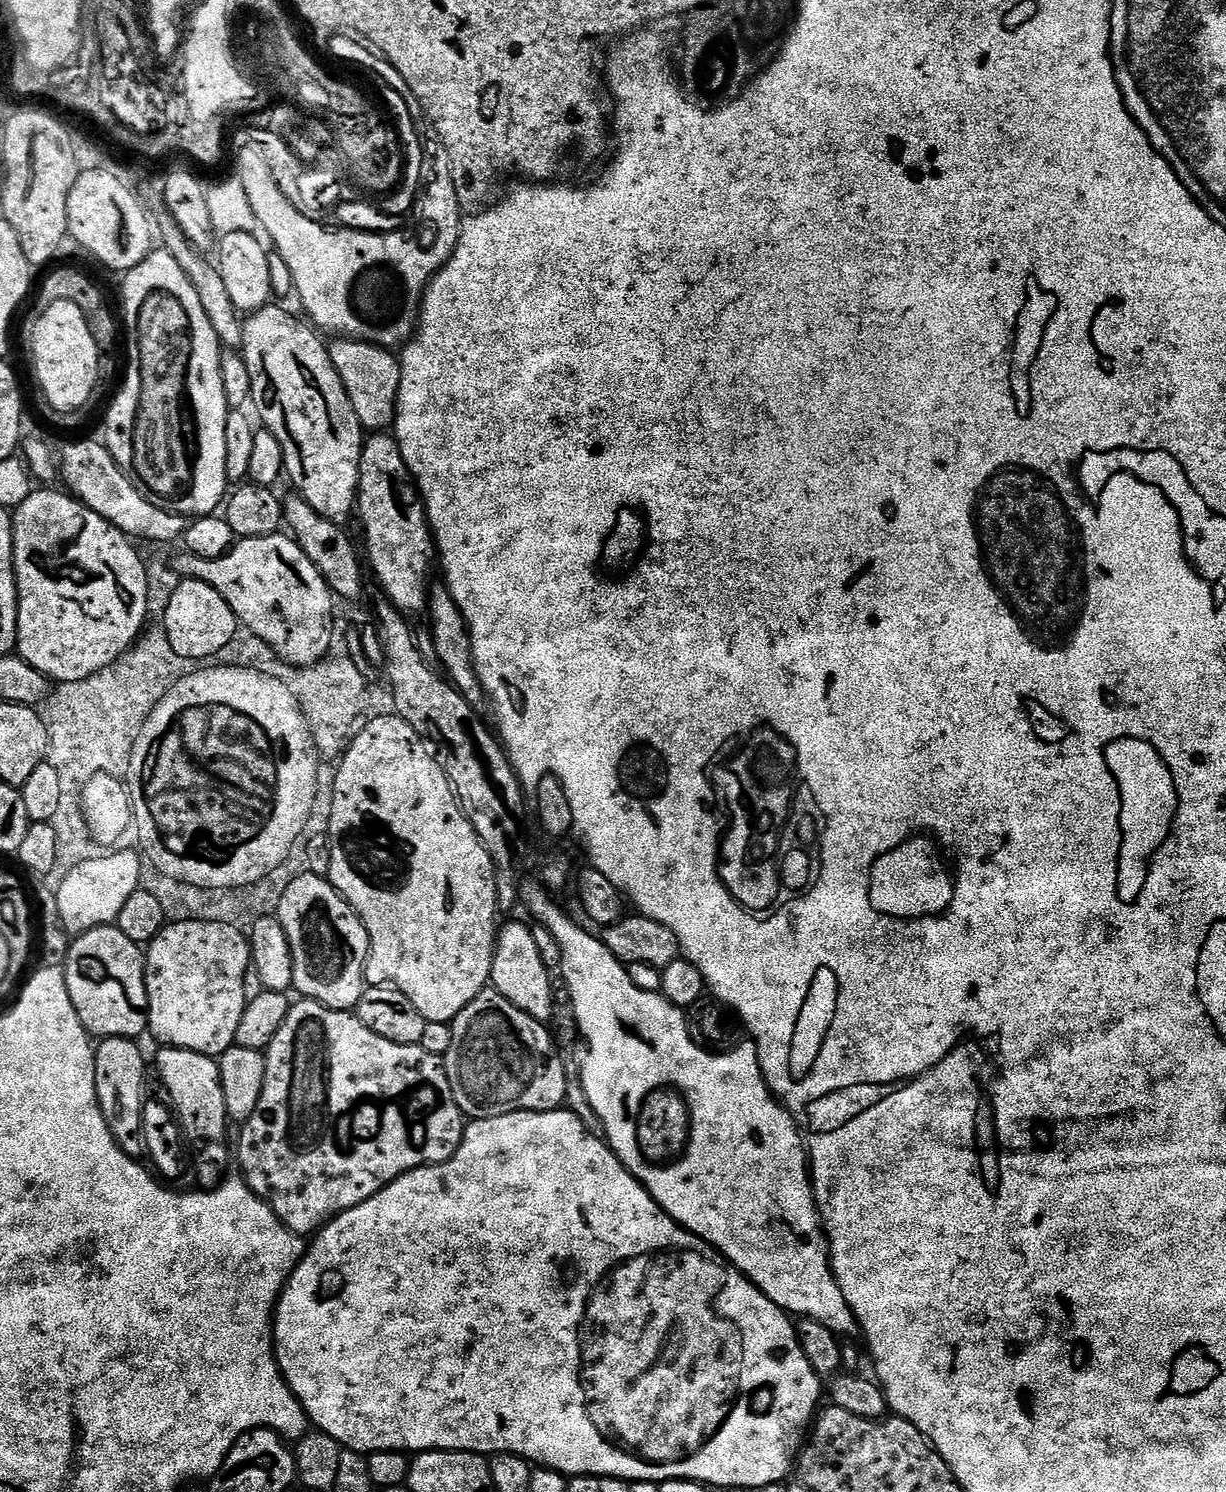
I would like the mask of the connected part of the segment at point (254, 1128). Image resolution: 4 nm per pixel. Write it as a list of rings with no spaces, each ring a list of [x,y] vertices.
[[[300,998],[289,1007],[286,1022],[274,1034],[264,1052],[266,1062],[266,1082],[262,1086],[262,1098],[250,1118],[243,1121],[240,1132],[240,1168],[243,1179],[256,1195],[261,1196],[274,1210],[274,1214],[288,1229],[297,1234],[315,1234],[335,1216],[341,1216],[346,1210],[366,1202],[378,1194],[388,1184],[393,1184],[399,1176],[404,1176],[416,1168],[427,1168],[430,1164],[445,1164],[458,1150],[464,1140],[466,1117],[461,1112],[450,1086],[448,1071],[444,1069],[441,1057],[430,1054],[419,1044],[399,1044],[374,1034],[370,1026],[360,1021],[359,1015],[351,1011],[339,1012],[319,1004],[316,1000]]]

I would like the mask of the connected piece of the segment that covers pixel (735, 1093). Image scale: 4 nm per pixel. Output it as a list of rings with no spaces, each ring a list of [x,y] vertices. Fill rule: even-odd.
[[[525,879],[521,883],[518,900],[536,919],[535,923],[550,930],[558,942],[558,972],[570,990],[570,1009],[588,1047],[588,1053],[580,1060],[582,1086],[602,1122],[608,1147],[671,1220],[703,1243],[712,1245],[770,1302],[793,1317],[822,1322],[822,1326],[841,1338],[857,1335],[856,1316],[832,1272],[828,1234],[812,1192],[806,1137],[764,1081],[755,1043],[747,1042],[733,1052],[701,1046],[688,1030],[685,1009],[675,1008],[660,992],[638,990],[630,982],[627,967],[610,954],[603,939],[591,936],[582,925],[575,924],[552,897],[555,895],[536,880]]]

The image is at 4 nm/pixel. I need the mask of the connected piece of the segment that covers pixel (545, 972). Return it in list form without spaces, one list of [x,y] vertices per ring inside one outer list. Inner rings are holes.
[[[508,924],[499,929],[490,981],[495,991],[514,1002],[518,1010],[530,1014],[538,1021],[548,1022],[554,1009],[552,977],[553,973],[542,962],[542,954],[538,954],[538,946],[534,943],[534,934],[529,925]]]

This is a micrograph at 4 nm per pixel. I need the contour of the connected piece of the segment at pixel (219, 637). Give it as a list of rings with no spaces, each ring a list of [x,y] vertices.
[[[181,579],[170,602],[162,609],[162,616],[162,627],[168,631],[174,654],[190,661],[218,654],[234,638],[238,627],[236,616],[230,610],[226,598],[222,598],[214,586],[201,580]]]

